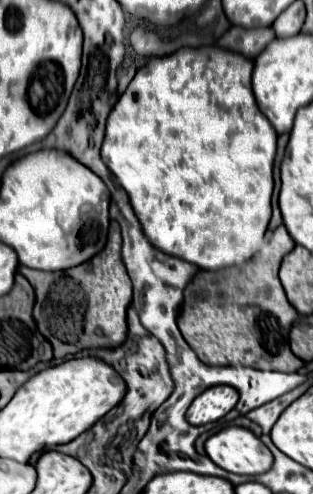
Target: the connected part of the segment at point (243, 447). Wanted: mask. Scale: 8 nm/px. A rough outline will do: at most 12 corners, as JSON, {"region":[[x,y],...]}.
{"region":[[244,427],[206,441],[208,457],[238,475],[272,467],[270,449]]}

